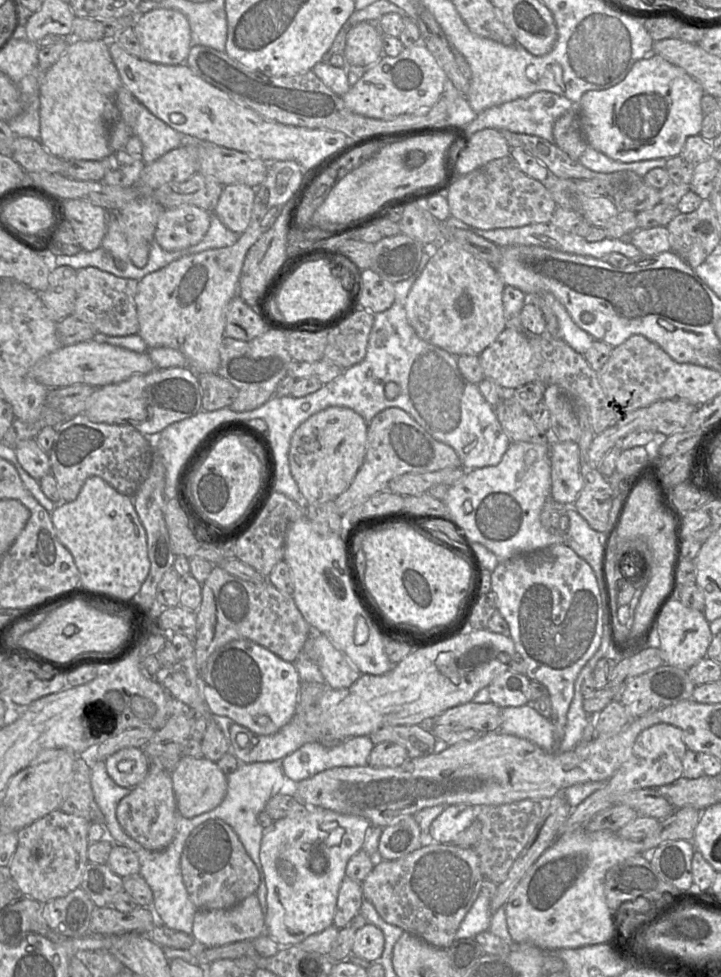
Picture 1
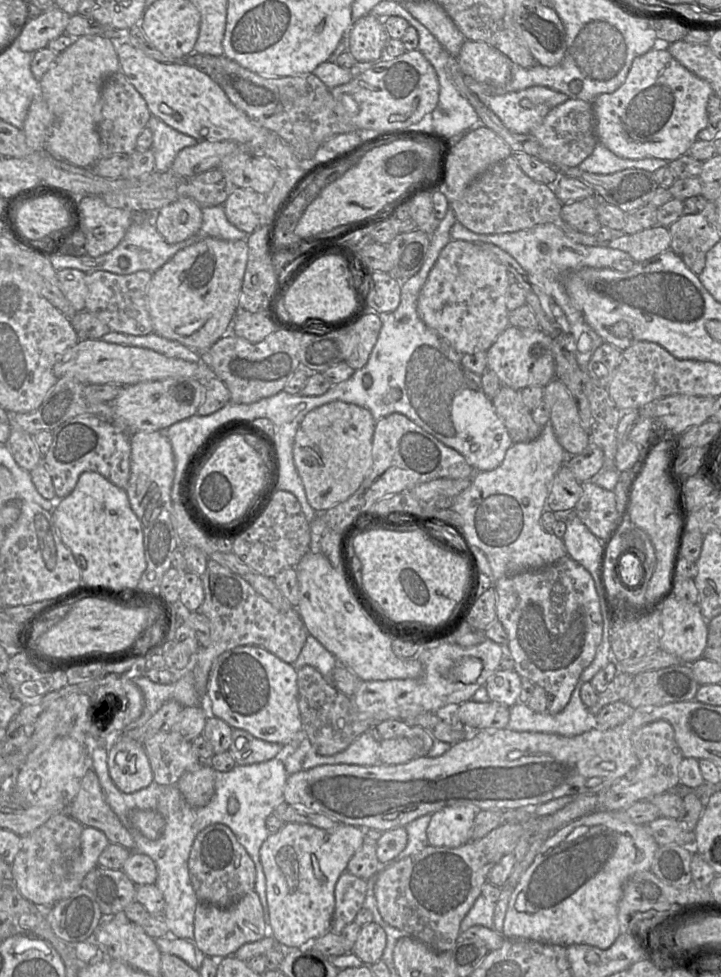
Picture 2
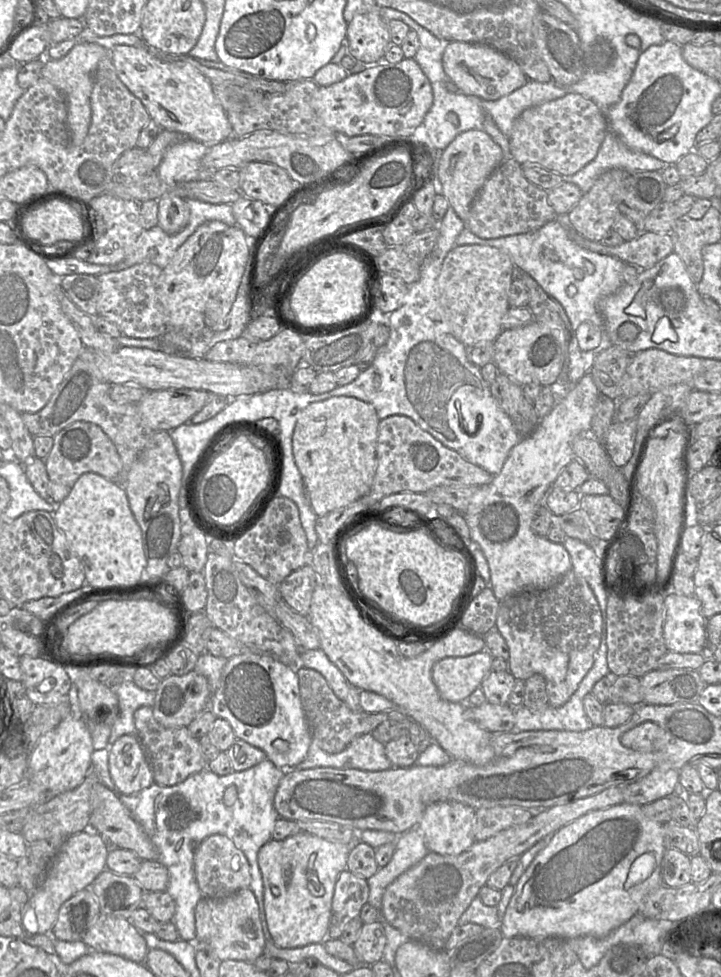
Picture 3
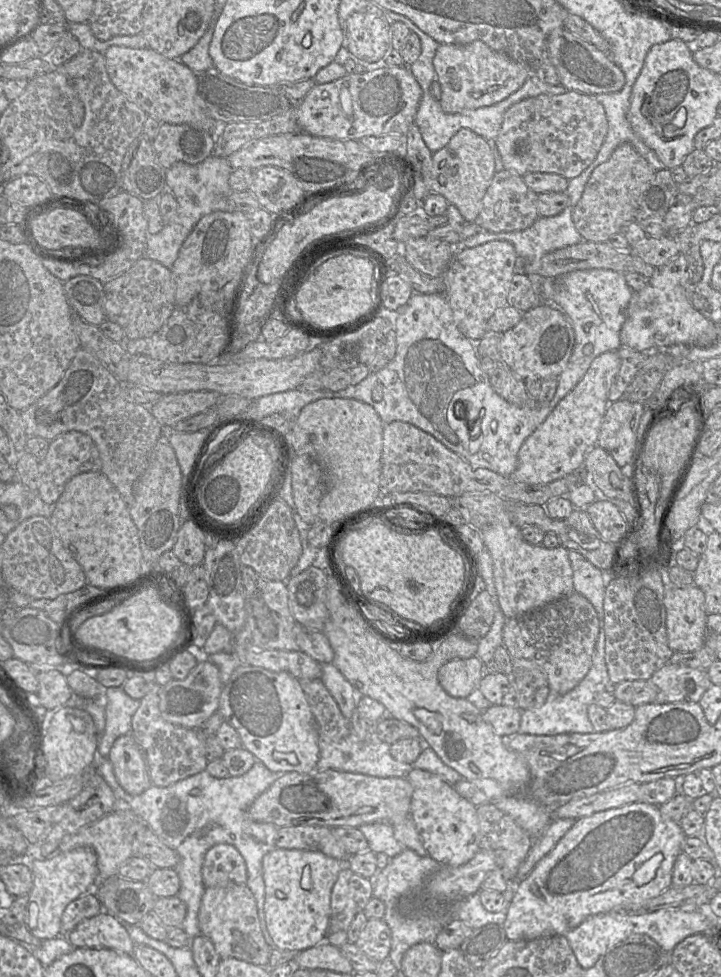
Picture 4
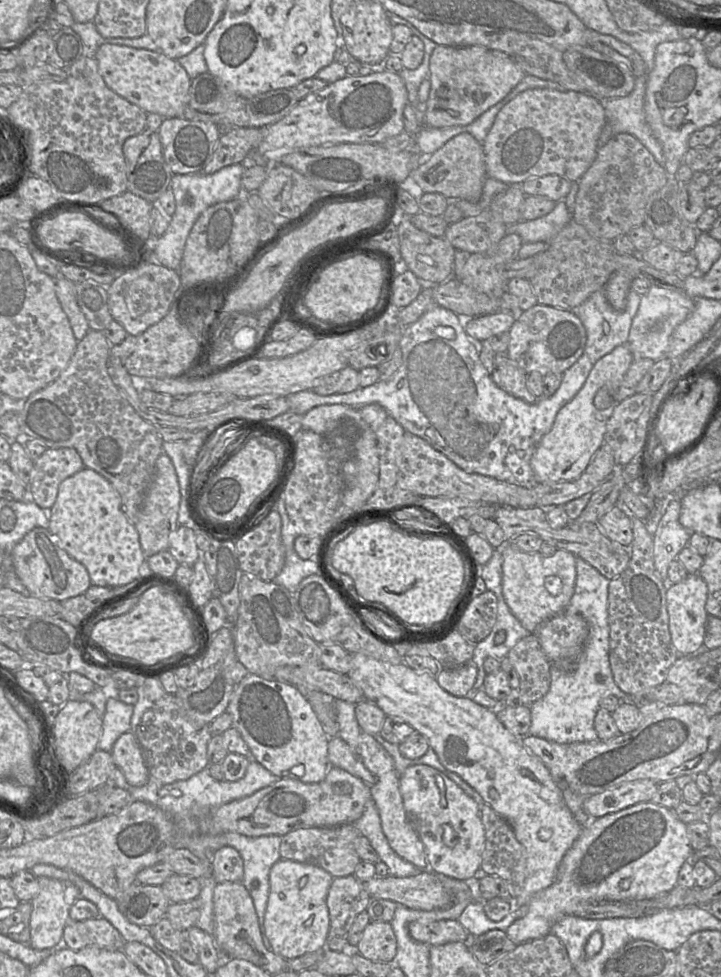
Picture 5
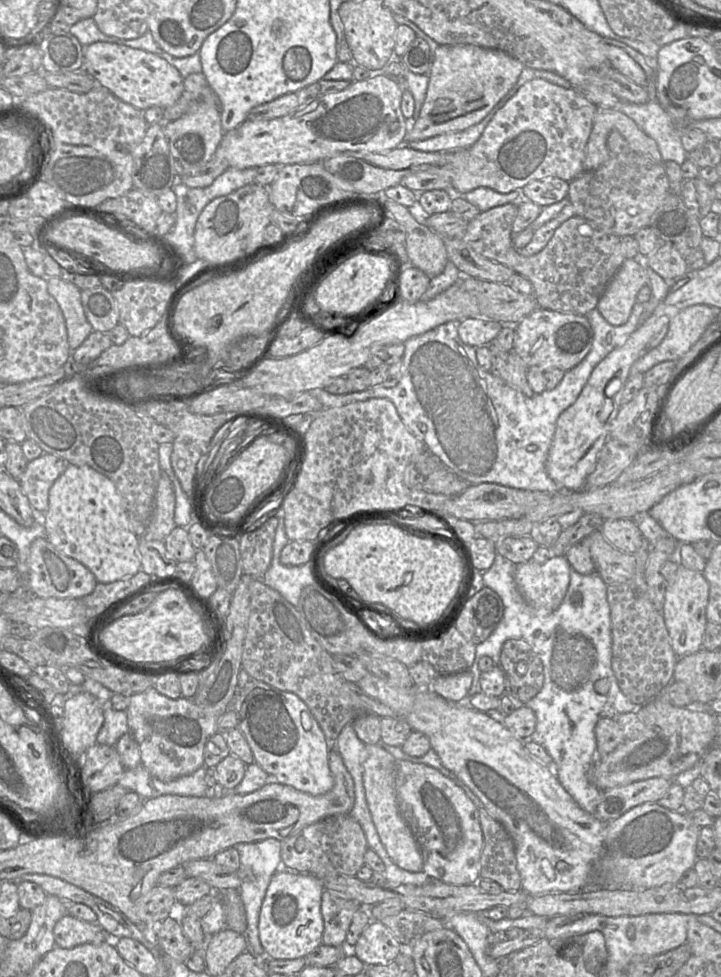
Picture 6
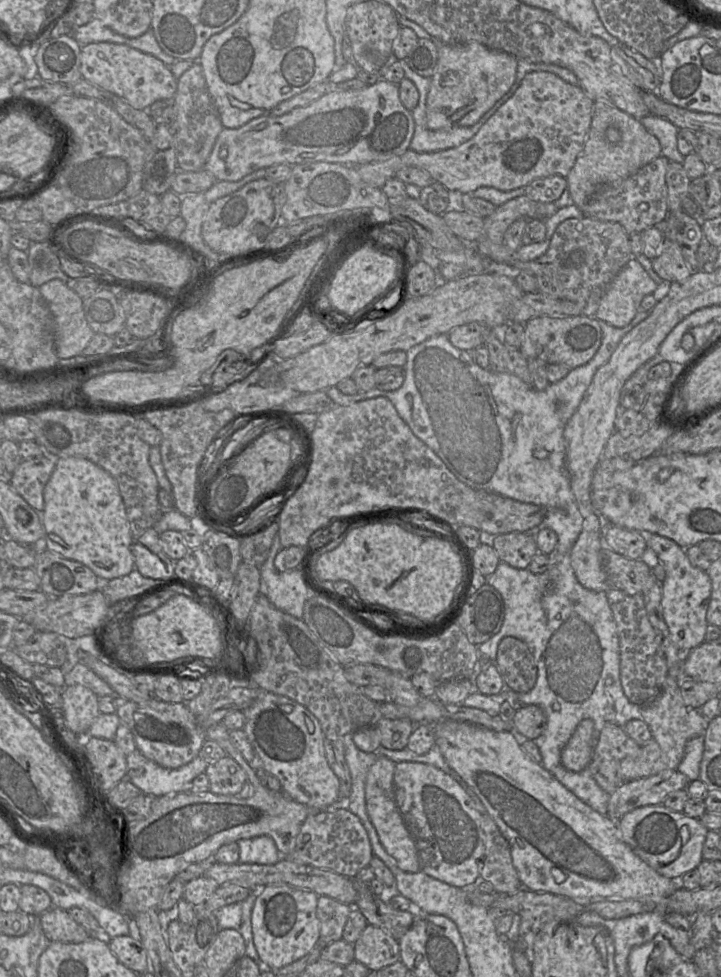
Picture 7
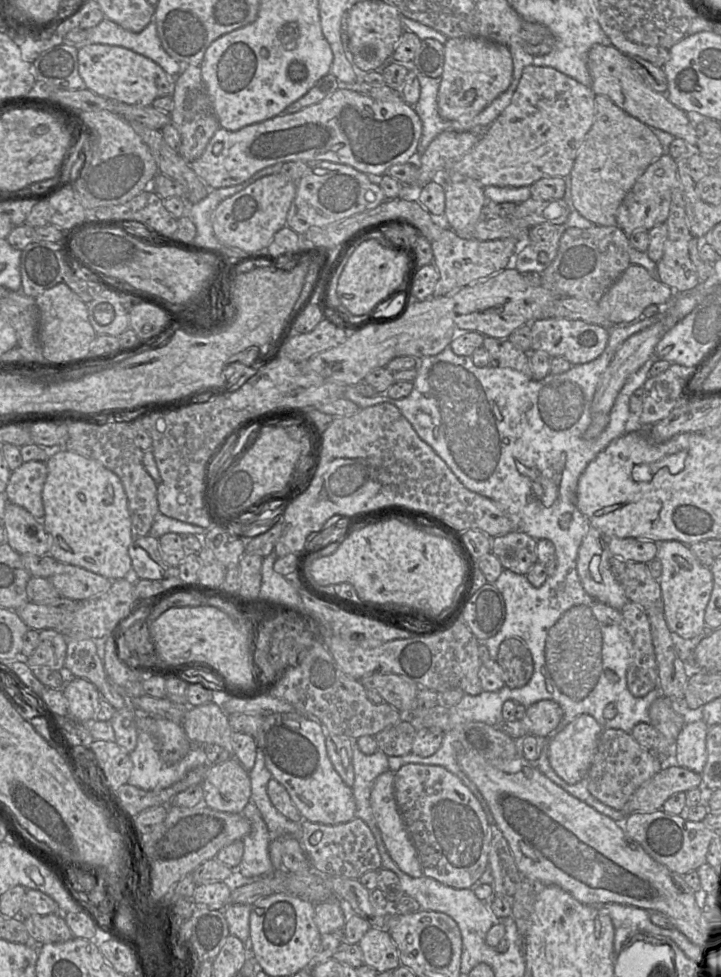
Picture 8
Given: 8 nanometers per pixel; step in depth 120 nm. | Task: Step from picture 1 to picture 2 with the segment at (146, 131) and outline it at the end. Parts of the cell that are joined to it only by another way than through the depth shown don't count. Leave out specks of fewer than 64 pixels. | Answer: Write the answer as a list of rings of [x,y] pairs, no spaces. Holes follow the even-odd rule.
[[[151,115],[147,127],[153,133],[151,150],[155,157],[155,171],[170,171],[177,154],[184,148],[195,145],[198,141],[165,124],[158,117]]]

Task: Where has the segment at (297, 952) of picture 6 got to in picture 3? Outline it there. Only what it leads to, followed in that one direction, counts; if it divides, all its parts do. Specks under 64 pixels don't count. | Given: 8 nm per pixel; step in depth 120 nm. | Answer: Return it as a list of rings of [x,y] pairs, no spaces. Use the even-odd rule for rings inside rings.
[[[301,831],[295,835],[289,836],[284,840],[270,839],[258,852],[258,865],[262,874],[264,887],[264,908],[266,919],[268,923],[269,932],[271,934],[274,944],[281,948],[297,948],[303,947],[313,943],[322,943],[328,936],[328,928],[330,925],[330,918],[332,913],[332,900],[334,895],[334,888],[339,874],[347,868],[347,858],[351,850],[351,845],[334,843],[310,833]],[[272,886],[277,886],[280,890],[279,896],[272,894]]]

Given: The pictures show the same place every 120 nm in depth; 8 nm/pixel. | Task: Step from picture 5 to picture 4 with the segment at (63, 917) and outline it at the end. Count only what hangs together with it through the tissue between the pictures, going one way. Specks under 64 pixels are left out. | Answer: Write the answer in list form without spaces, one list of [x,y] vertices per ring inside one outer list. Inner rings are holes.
[[[80,847],[67,852],[57,851],[47,858],[30,859],[33,887],[28,894],[25,910],[27,928],[38,939],[61,936],[62,914],[69,903],[91,891],[99,878],[97,855],[90,847]]]

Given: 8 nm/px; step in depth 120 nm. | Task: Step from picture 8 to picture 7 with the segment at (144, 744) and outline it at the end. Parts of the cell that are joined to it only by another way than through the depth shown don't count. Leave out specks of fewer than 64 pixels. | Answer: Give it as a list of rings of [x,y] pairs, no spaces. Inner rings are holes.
[[[138,749],[128,754],[126,761],[126,779],[142,793],[153,797],[189,792],[194,778],[205,773],[208,766],[204,759],[197,756],[179,768],[165,768],[145,757]]]

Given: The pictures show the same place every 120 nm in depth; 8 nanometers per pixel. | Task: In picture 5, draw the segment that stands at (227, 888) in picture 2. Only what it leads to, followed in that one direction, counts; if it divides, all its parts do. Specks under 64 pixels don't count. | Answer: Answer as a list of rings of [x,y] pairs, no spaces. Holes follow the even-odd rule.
[[[223,846],[213,853],[211,877],[216,883],[242,882],[243,876],[243,860],[235,848]]]

